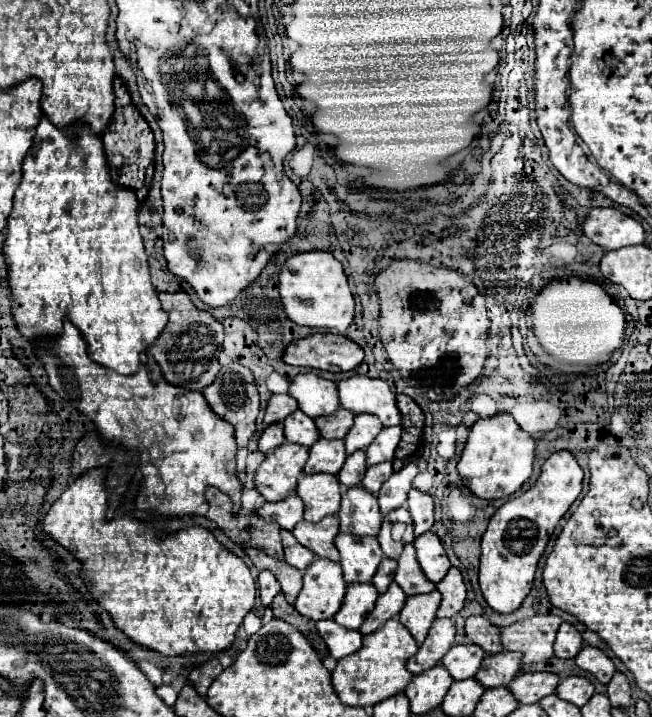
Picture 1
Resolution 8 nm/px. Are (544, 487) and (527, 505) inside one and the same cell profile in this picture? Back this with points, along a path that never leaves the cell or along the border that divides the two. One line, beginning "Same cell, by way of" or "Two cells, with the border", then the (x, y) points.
Same cell, by way of (526, 499)

